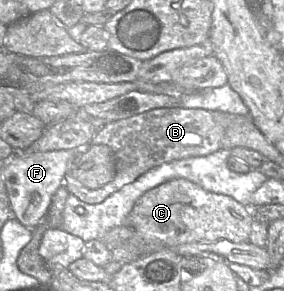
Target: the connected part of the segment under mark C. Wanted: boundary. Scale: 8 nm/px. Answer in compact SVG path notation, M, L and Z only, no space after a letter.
M177 178L145 192L128 216L128 224L147 240L158 240L167 247L183 243L248 241L254 216L252 210L230 196L204 190L193 182Z

